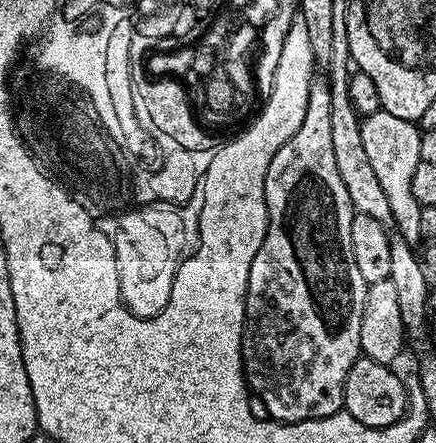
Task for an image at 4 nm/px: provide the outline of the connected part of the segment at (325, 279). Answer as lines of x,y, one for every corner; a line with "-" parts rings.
315,77
308,96
308,112
304,112
304,124
272,156
272,164
268,164
268,172
264,180
264,196
266,197
266,235
256,252
256,260
252,260
252,268
248,272
248,288
246,289
246,328
242,331
242,361
246,375
246,385
253,393
264,400
270,418
276,422
303,422
313,418
323,418
339,413
343,409
344,380
348,376
348,368
356,364
362,354
360,348
360,323
364,320
364,304
366,303
366,287
360,268
356,264
356,252
352,252
352,220
355,216
354,205
350,202
348,188
344,188
344,180
340,180
340,172
336,172
336,156
332,152
332,92
330,83
325,77

